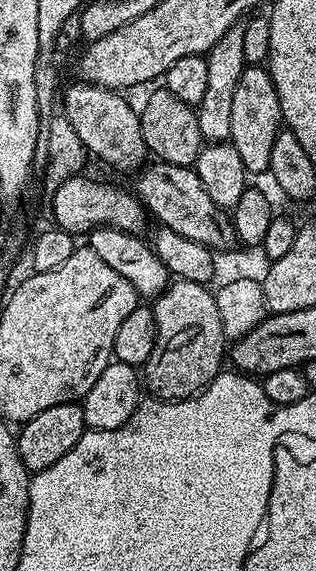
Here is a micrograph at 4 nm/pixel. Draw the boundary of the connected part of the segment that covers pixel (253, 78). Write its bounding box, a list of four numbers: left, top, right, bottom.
[230,67,282,173]

